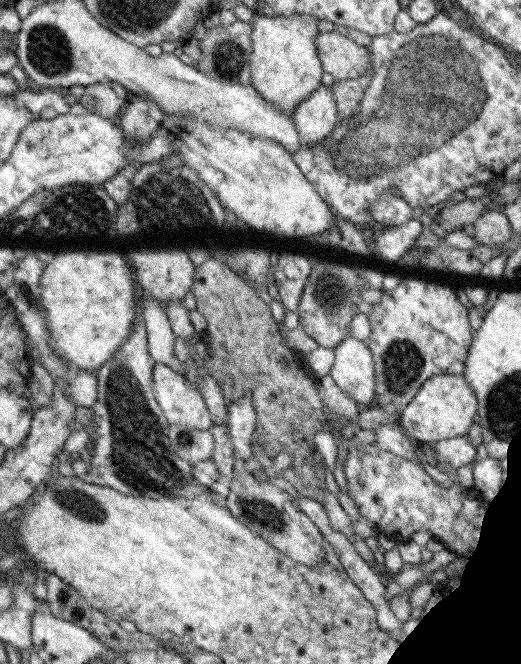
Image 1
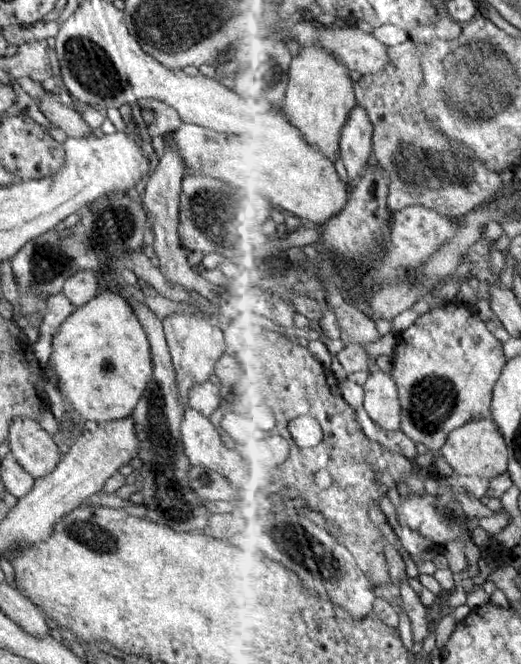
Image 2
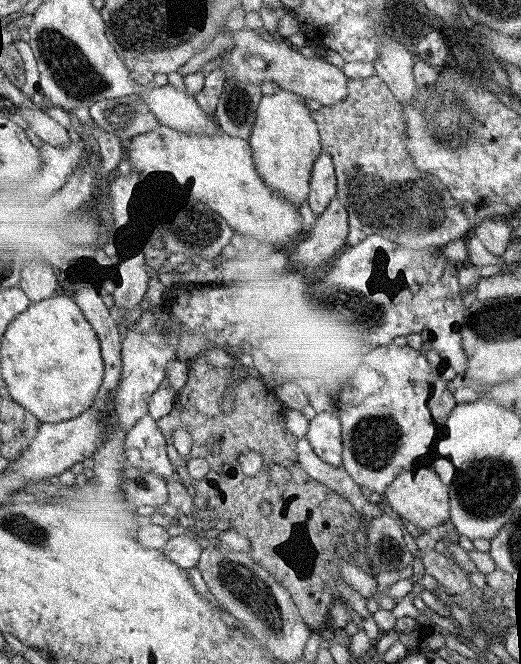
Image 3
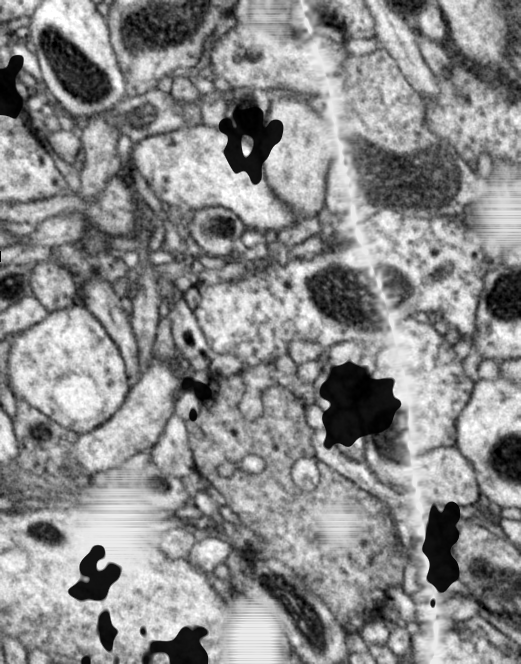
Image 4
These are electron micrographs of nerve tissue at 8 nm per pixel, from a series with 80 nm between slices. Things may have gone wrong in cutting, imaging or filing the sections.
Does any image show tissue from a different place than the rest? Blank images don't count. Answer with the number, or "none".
none

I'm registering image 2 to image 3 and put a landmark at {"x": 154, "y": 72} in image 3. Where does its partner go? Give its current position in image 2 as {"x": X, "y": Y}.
{"x": 180, "y": 67}

